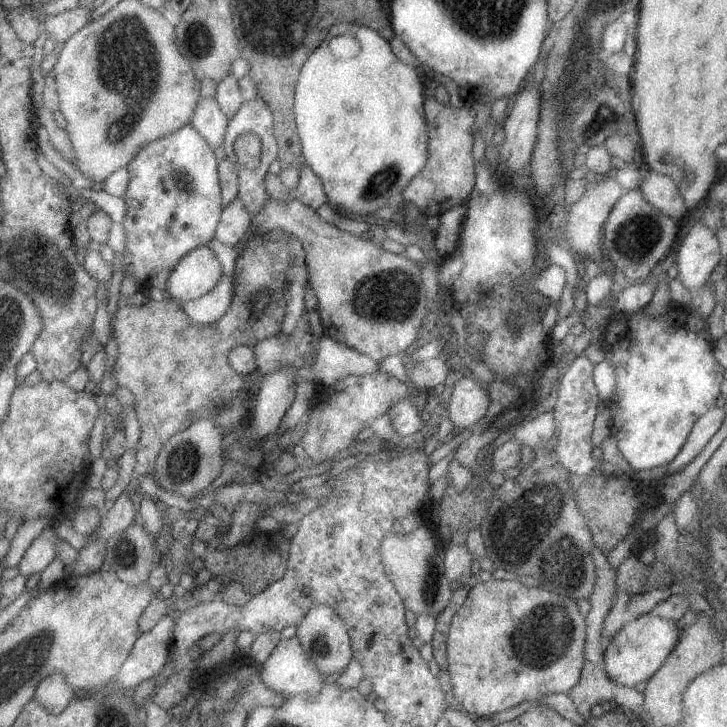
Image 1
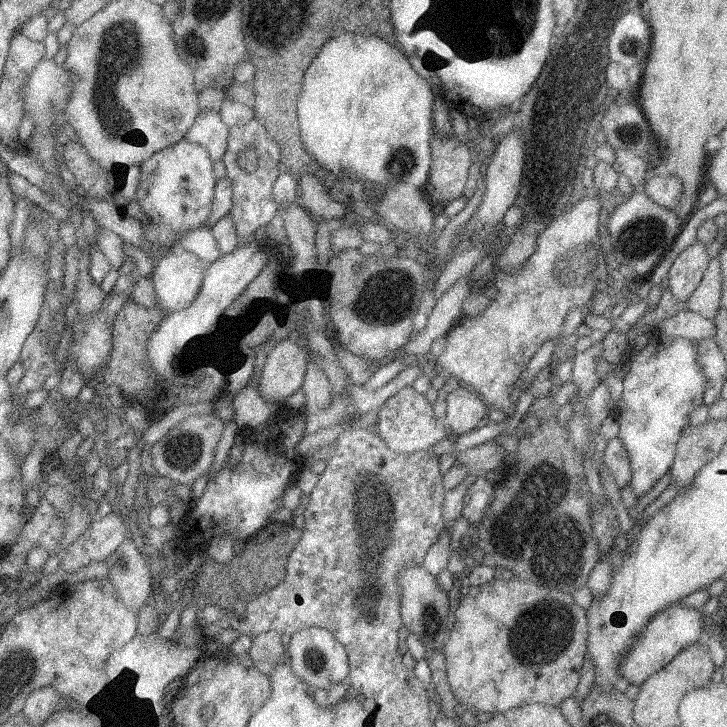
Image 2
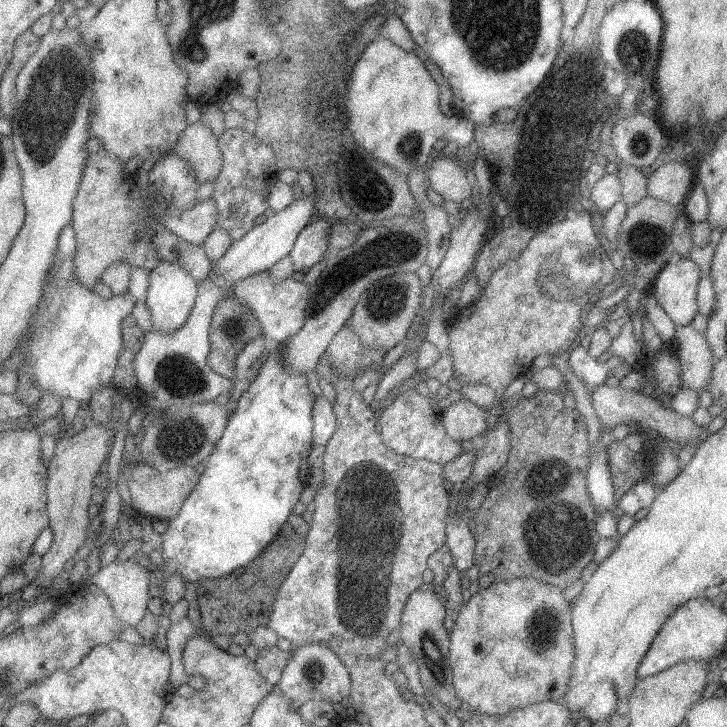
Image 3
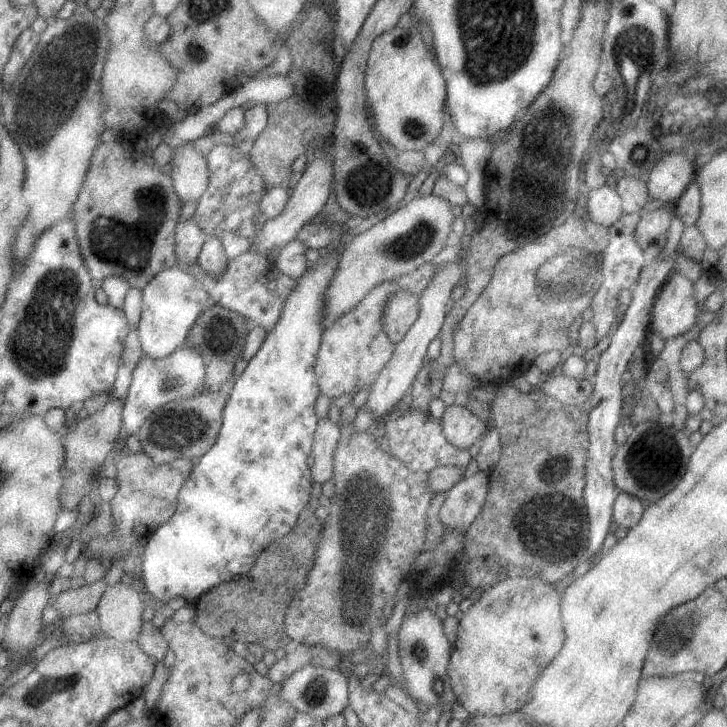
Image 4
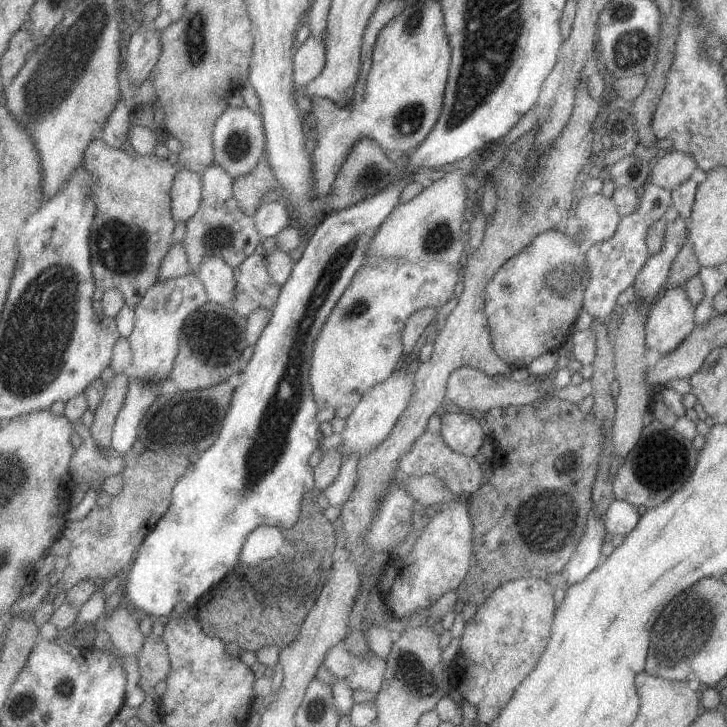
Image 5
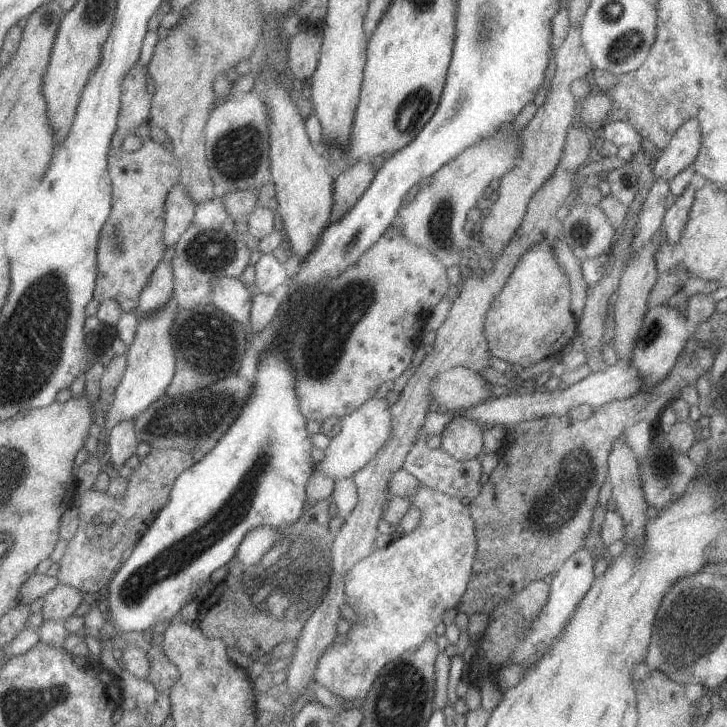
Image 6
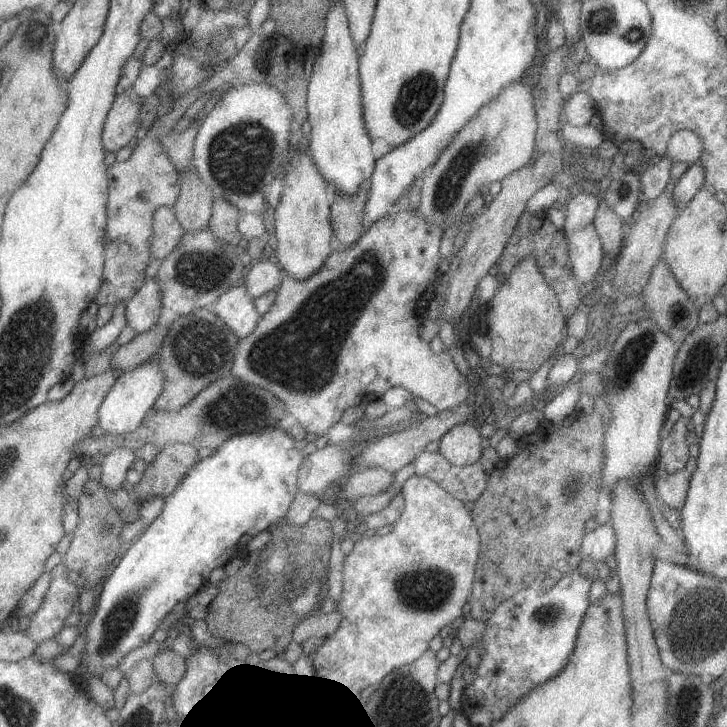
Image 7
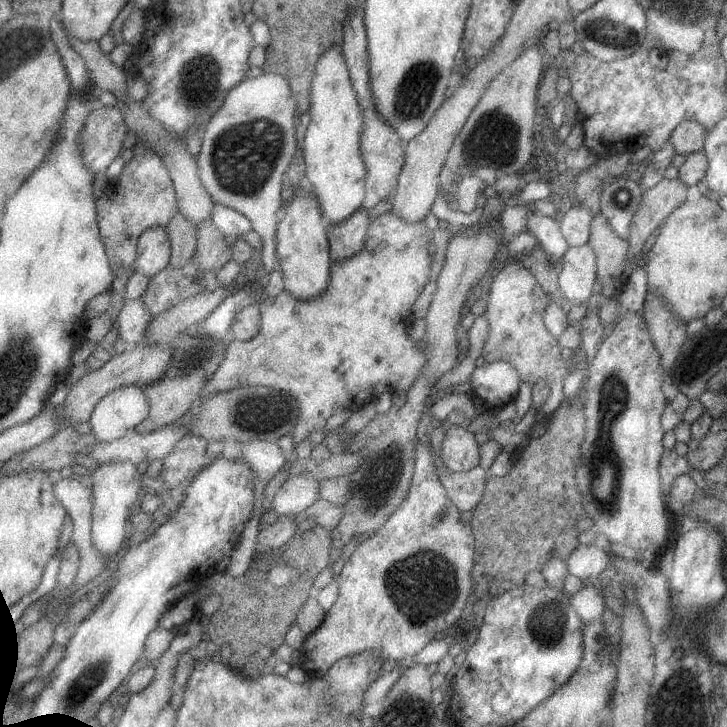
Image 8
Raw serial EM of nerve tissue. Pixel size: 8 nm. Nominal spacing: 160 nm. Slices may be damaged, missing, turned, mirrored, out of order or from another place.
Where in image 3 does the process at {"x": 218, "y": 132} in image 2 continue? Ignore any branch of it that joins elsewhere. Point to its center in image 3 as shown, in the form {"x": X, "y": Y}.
{"x": 199, "y": 144}

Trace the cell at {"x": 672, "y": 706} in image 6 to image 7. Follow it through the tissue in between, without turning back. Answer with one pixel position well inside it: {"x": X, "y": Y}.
{"x": 631, "y": 518}

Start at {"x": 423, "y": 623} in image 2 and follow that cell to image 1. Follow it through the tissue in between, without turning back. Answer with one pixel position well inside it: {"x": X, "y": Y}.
{"x": 417, "y": 571}

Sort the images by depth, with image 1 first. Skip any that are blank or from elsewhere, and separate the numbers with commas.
1, 2, 3, 4, 5, 6, 7, 8

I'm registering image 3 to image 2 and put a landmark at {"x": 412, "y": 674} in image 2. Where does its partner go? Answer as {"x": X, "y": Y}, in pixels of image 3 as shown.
{"x": 412, "y": 674}

